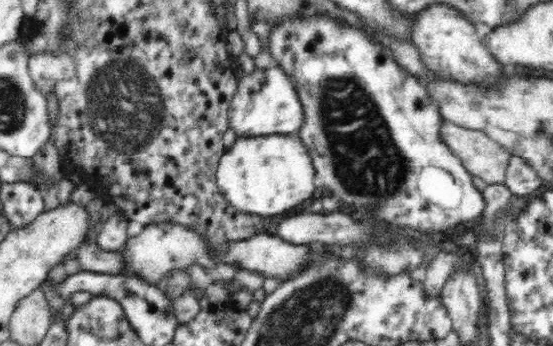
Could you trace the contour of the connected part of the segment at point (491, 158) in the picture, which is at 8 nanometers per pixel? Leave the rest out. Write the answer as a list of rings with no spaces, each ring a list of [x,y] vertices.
[[[442,121],[439,124],[437,135],[439,135],[441,143],[449,147],[451,153],[462,159],[463,166],[466,166],[472,175],[480,176],[486,183],[504,182],[507,160],[511,154],[506,148],[492,141],[485,133],[463,129],[453,125],[453,123]]]

